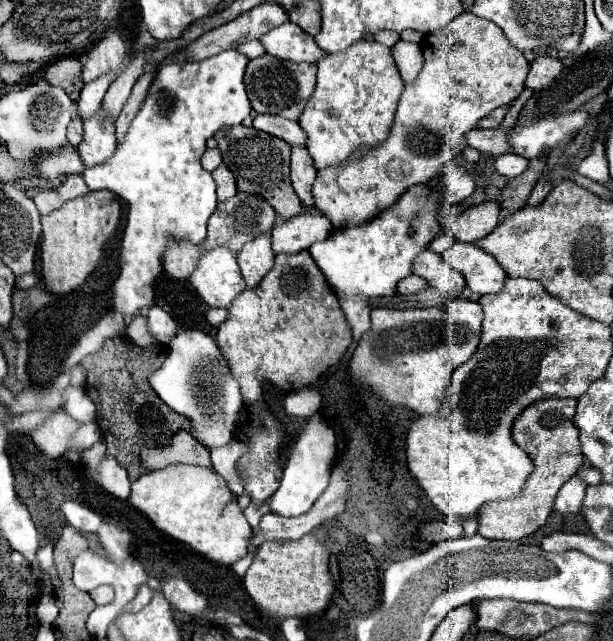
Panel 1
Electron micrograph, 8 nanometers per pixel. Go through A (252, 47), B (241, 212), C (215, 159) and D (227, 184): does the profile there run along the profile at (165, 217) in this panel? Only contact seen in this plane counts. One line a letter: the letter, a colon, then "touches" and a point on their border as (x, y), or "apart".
A: touches (242, 53)
B: touches (207, 222)
C: touches (202, 165)
D: touches (216, 186)

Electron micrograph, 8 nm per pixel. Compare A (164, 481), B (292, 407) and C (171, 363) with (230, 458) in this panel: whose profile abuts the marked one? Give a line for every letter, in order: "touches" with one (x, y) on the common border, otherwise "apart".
A: touches (225, 481)
B: apart
C: touches (223, 445)

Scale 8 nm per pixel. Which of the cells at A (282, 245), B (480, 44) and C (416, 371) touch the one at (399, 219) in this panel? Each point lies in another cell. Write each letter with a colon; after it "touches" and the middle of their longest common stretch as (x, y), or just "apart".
A: touches (322, 240)
B: touches (384, 211)
C: touches (369, 326)

